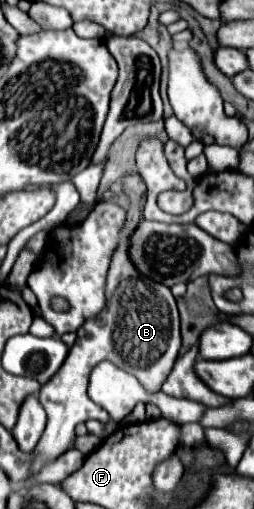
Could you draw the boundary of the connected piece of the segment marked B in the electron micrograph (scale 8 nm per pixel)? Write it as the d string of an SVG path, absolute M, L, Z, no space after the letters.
M131 172L123 176L123 194L129 198L129 210L123 230L119 234L119 244L115 248L107 272L105 306L95 318L85 320L85 324L77 330L77 340L69 348L63 368L39 392L39 400L47 412L47 428L41 442L35 448L37 458L33 470L41 468L41 464L49 460L55 460L73 446L75 424L87 422L91 418L103 424L109 422L108 413L99 410L99 406L87 396L89 374L99 362L109 360L113 364L119 364L123 370L133 372L133 376L145 388L157 392L161 390L165 376L169 376L177 360L181 348L181 334L179 334L179 312L175 298L167 286L147 280L143 274L139 274L139 270L129 258L129 236L133 234L133 230L137 230L137 224L143 220L139 200L145 194L145 190L147 188L141 176Z

